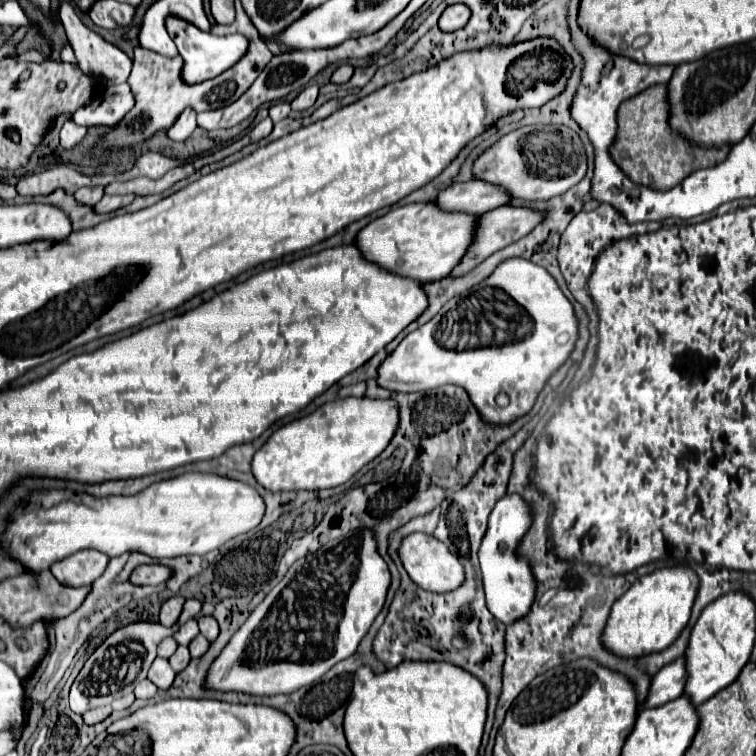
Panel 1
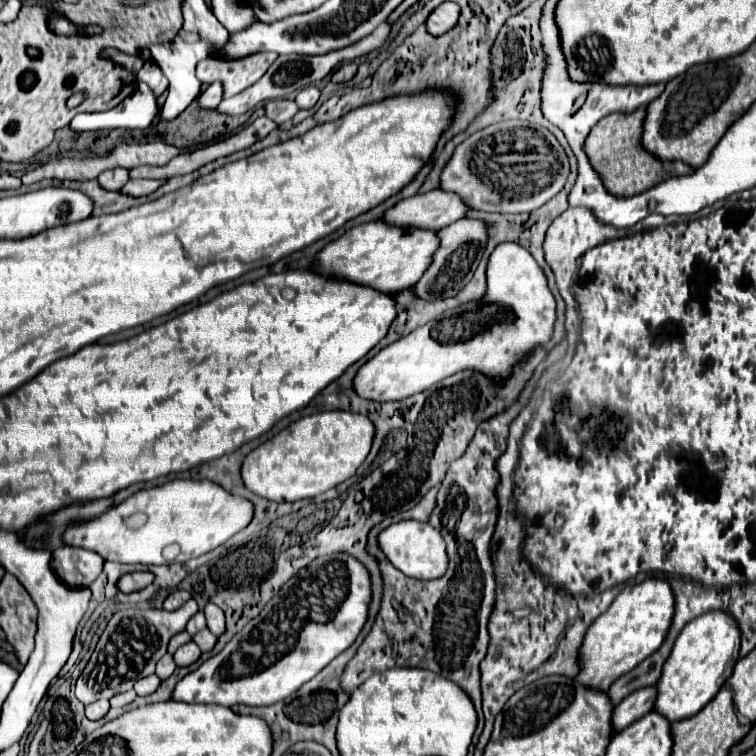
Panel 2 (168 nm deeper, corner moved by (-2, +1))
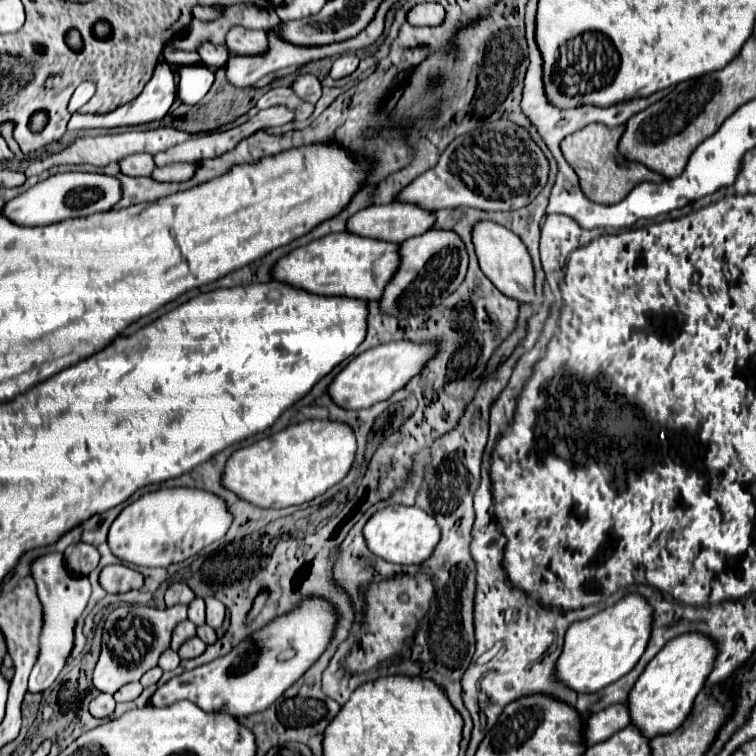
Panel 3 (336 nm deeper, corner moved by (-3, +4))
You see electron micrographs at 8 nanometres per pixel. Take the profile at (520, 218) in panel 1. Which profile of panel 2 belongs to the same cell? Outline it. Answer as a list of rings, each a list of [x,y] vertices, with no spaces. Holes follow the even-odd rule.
[[[463,217],[451,223],[449,227],[437,231],[437,237],[439,237],[439,251],[437,255],[433,255],[433,263],[429,265],[429,271],[425,271],[421,281],[413,285],[413,293],[423,301],[437,301],[437,299],[447,299],[451,295],[457,295],[457,291],[461,291],[471,281],[481,261],[481,255],[477,253],[483,251],[487,243],[487,227],[483,221]]]

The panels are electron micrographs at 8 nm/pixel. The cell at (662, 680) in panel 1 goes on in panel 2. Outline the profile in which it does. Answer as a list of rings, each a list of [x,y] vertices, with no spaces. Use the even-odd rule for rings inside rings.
[[[645,687],[645,689],[639,689],[639,691],[627,695],[619,705],[615,705],[615,709],[613,709],[615,733],[623,731],[633,721],[647,715],[653,709],[653,701],[655,701],[653,695],[655,695],[655,687]]]

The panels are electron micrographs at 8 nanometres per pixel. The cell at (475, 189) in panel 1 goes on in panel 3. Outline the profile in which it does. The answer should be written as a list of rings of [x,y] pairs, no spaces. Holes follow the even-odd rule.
[[[390,202],[382,206],[370,206],[356,212],[348,220],[348,230],[360,236],[374,236],[382,240],[404,242],[410,236],[418,236],[436,224],[434,212],[410,202]]]

